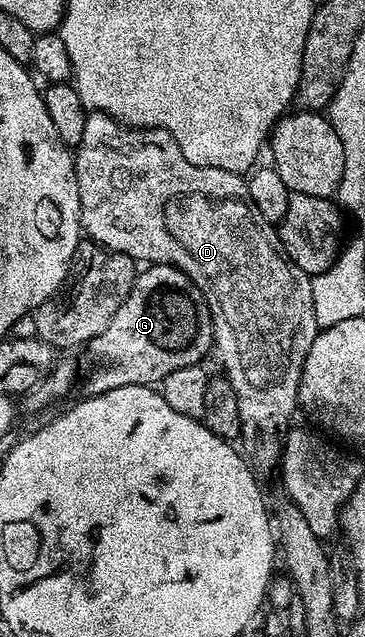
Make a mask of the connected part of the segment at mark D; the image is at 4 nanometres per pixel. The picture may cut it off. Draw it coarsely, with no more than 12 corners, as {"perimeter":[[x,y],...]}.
{"perimeter":[[91,112],[85,236],[188,275],[255,470],[320,332],[237,173]]}

